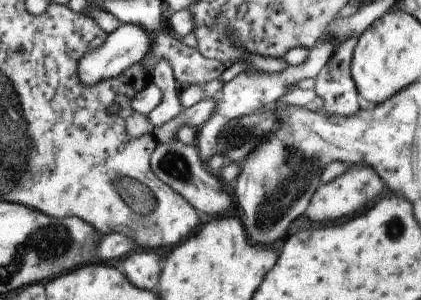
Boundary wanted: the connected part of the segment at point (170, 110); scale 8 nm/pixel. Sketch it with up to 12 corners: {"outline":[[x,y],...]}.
{"outline":[[163,59],[153,71],[153,83],[165,99],[147,115],[155,129],[183,113],[179,79]]}

